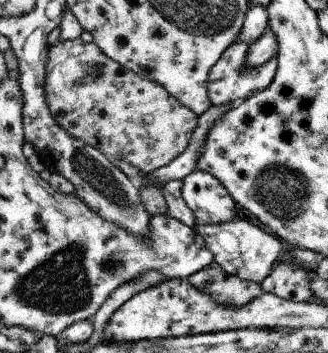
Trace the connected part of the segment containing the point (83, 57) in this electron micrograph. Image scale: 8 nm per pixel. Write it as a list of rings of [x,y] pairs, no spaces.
[[[75,38],[50,45],[45,70],[46,105],[54,121],[66,133],[70,133],[70,137],[92,145],[104,155],[108,153],[119,161],[138,167],[143,176],[168,165],[186,151],[190,135],[198,125],[199,115],[174,99],[159,83],[149,77],[139,76],[110,59],[93,41],[84,43],[82,39]]]

